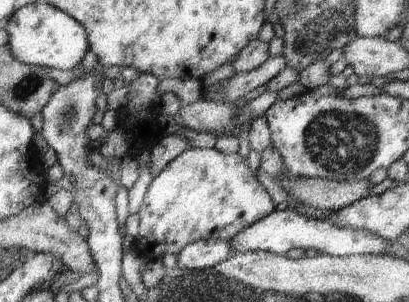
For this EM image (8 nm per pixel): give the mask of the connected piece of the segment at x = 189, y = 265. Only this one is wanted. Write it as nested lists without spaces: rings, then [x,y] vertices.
[[[198,240],[186,245],[177,255],[177,266],[185,270],[207,270],[232,256],[226,240]]]

